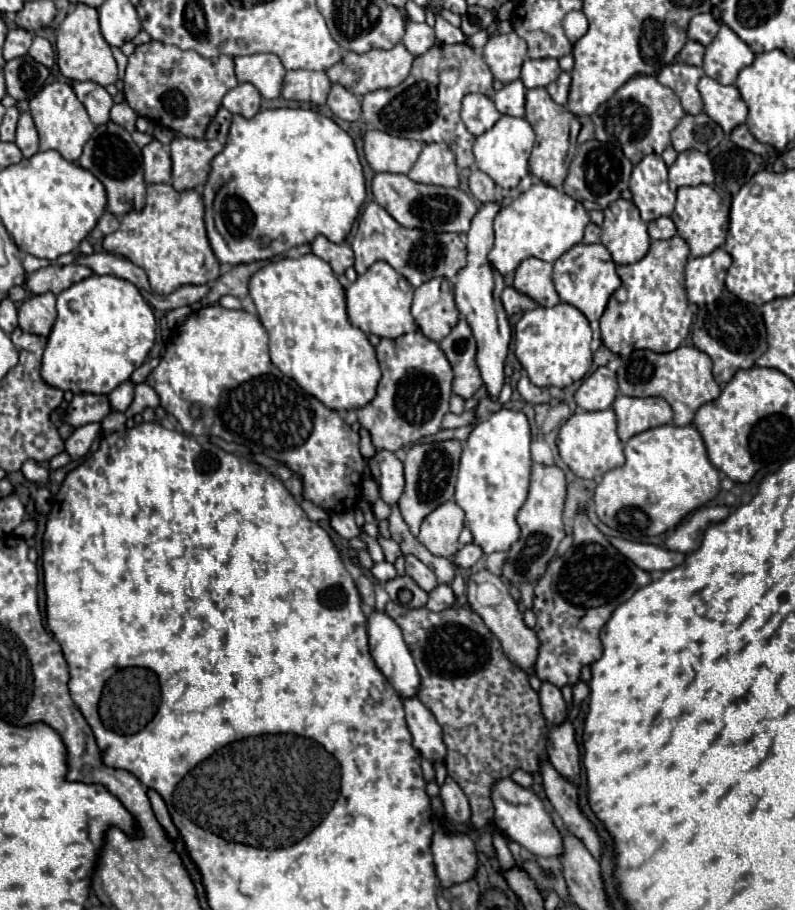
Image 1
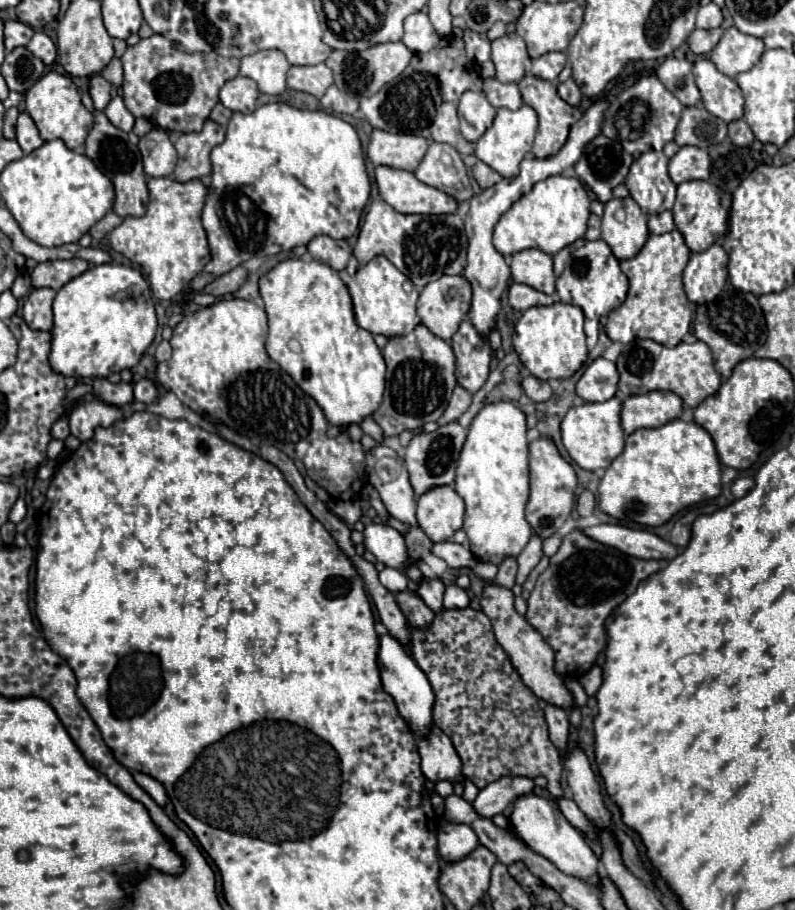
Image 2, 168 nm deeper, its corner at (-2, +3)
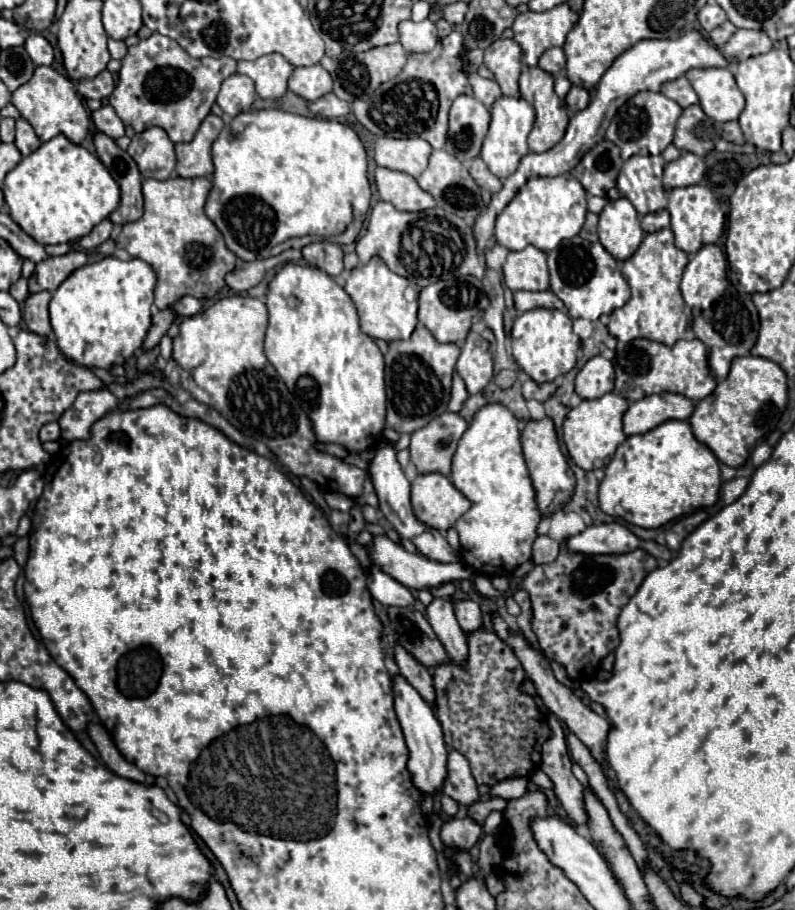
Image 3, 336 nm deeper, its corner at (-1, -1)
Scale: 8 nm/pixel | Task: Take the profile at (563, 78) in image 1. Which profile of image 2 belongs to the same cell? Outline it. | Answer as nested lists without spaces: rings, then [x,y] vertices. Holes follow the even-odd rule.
[[[567,79],[565,83],[557,85],[557,91],[559,91],[561,99],[563,99],[563,101],[567,101],[569,105],[573,105],[573,107],[579,107],[579,105],[581,105],[583,95],[581,95],[579,85],[577,85],[573,79]]]

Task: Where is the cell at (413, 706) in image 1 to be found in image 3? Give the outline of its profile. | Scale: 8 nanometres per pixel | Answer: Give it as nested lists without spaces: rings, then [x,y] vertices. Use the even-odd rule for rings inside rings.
[[[450,749],[446,767],[448,767],[448,775],[444,779],[442,793],[452,797],[454,801],[458,801],[460,805],[466,805],[466,807],[472,805],[474,801],[478,801],[476,781],[474,781],[472,773],[470,773],[470,765],[464,759],[464,755]]]

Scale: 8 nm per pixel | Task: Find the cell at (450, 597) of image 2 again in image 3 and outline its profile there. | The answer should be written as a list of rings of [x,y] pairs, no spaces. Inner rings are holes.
[[[456,599],[454,613],[456,613],[456,619],[464,631],[474,631],[482,625],[480,607],[470,599]]]

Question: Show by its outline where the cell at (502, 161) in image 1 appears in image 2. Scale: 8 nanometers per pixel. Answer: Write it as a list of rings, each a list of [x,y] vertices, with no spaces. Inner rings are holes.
[[[521,105],[519,109],[511,111],[511,109],[497,109],[495,121],[493,125],[483,133],[483,137],[477,141],[475,145],[475,155],[487,163],[489,167],[493,167],[501,177],[517,177],[519,171],[519,163],[521,159],[531,151],[533,145],[533,137],[537,131],[537,113],[529,107],[529,105]]]

